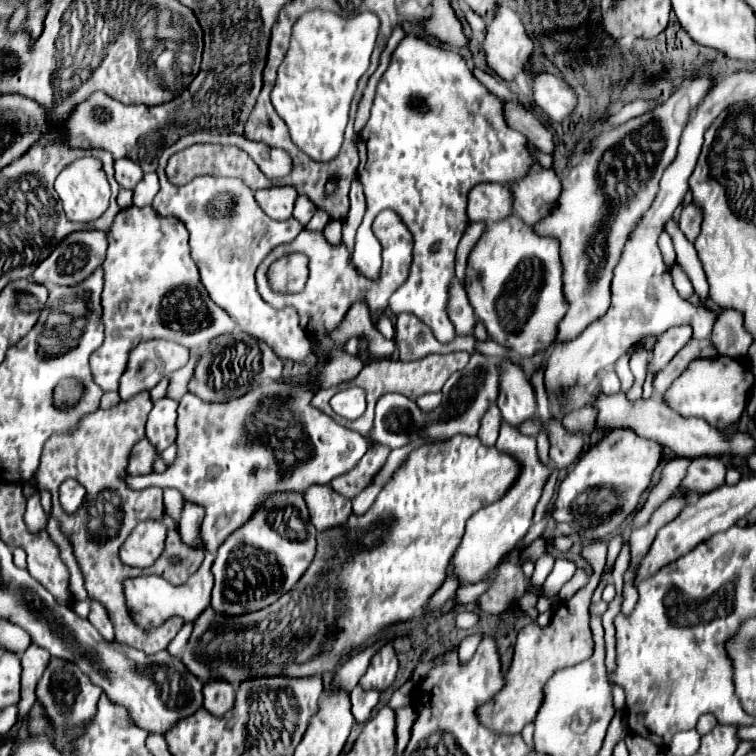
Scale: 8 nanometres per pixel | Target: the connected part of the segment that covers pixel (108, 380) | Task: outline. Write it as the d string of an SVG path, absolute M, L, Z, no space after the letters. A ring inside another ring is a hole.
M152 207L122 209L108 234L104 261L104 345L90 357L94 383L102 391L118 391L130 349L148 339L176 341L188 349L202 347L218 335L232 333L234 321L220 309L200 283L190 257L188 231L176 217L160 217ZM174 295L174 303L170 297Z

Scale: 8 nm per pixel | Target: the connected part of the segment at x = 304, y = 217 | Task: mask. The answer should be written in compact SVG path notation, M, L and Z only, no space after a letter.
M298 195L296 203L294 203L294 219L300 225L308 225L308 221L314 215L314 211L316 211L316 205L306 195Z

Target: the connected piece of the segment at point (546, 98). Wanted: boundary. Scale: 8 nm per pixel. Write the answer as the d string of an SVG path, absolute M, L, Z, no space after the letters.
M548 71L532 73L532 99L552 121L562 121L576 107L574 89Z

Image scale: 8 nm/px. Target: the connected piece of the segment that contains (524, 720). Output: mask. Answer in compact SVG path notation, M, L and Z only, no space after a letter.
M594 543L584 547L582 555L592 565L592 575L588 585L572 597L572 611L568 611L568 607L560 603L548 627L538 627L538 623L530 623L520 629L514 645L512 665L504 675L504 687L490 699L490 703L484 703L476 709L478 721L496 735L518 735L528 723L536 719L536 711L540 711L540 703L544 703L544 683L548 683L548 679L558 669L578 665L592 657L594 641L588 625L588 605L594 589L598 587L598 577L606 561L606 543Z

